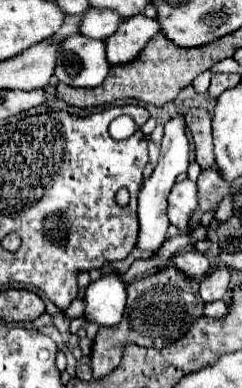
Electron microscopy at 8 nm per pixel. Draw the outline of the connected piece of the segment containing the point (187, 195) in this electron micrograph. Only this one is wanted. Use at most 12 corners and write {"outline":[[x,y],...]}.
{"outline":[[176,182],[168,198],[170,222],[186,232],[196,210],[196,184]]}

